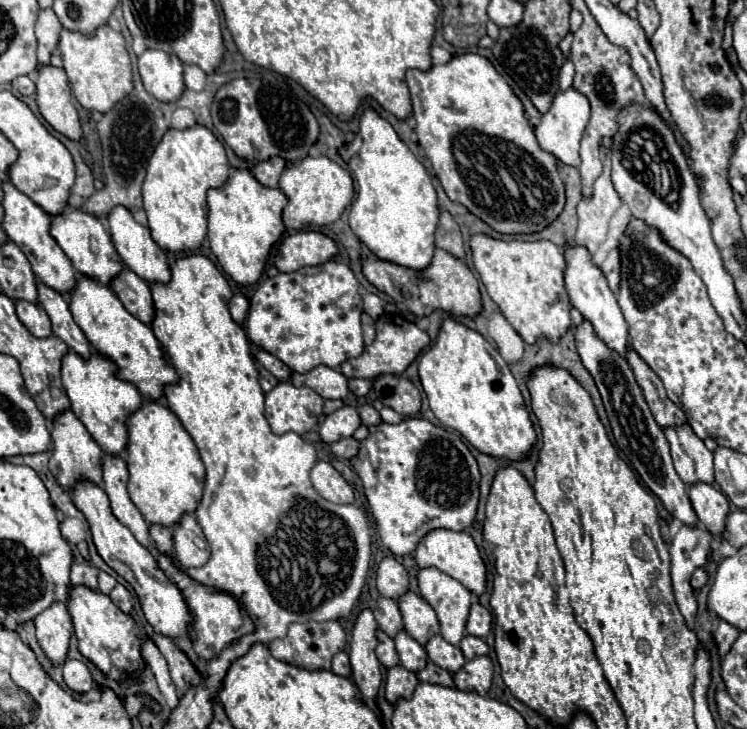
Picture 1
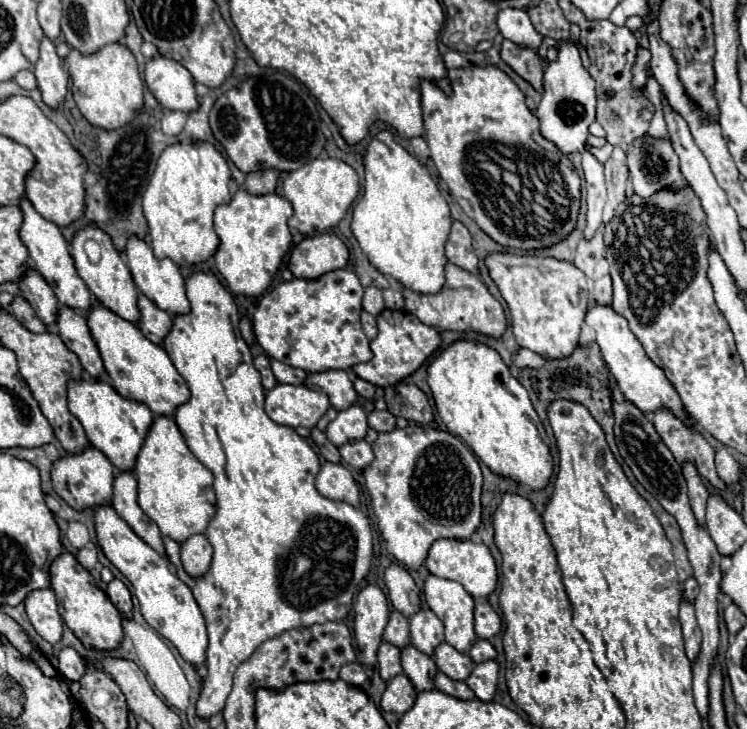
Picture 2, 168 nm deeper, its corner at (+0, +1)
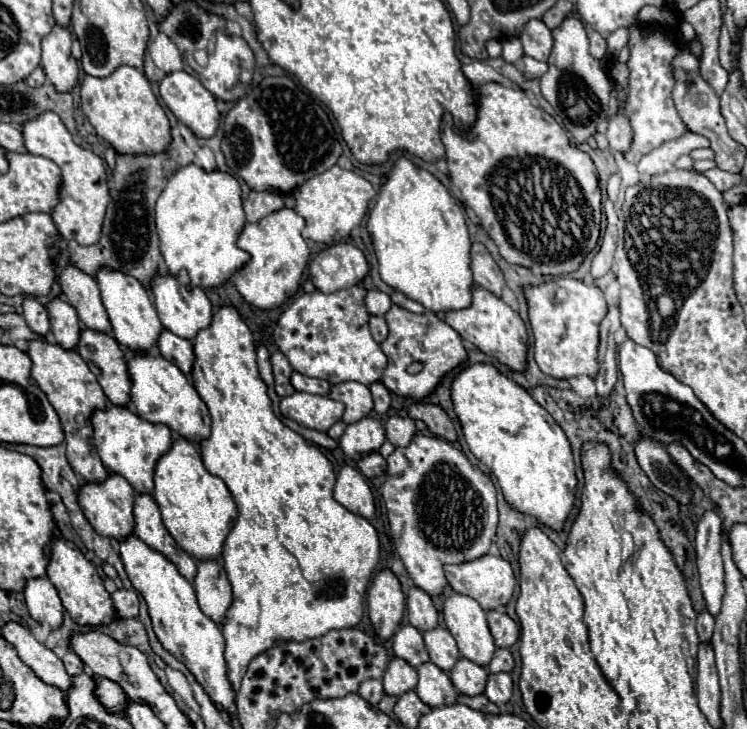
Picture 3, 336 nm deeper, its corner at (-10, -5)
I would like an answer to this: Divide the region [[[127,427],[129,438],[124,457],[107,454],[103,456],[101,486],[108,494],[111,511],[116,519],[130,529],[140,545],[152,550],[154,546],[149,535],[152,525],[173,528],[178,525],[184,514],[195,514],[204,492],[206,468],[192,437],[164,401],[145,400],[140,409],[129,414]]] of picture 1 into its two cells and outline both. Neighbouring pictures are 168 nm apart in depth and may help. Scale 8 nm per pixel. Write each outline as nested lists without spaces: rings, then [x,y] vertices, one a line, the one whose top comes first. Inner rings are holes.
[[[145,400],[140,409],[129,414],[127,427],[129,438],[124,460],[129,471],[127,490],[130,499],[151,526],[173,528],[184,514],[195,514],[200,506],[206,480],[206,468],[200,458],[200,452],[178,417],[164,401]]]
[[[115,455],[103,456],[103,485],[102,490],[108,494],[111,511],[116,519],[123,523],[133,533],[138,543],[149,550],[154,549],[149,535],[150,523],[146,522],[142,513],[132,503],[127,490],[129,471],[124,457]]]

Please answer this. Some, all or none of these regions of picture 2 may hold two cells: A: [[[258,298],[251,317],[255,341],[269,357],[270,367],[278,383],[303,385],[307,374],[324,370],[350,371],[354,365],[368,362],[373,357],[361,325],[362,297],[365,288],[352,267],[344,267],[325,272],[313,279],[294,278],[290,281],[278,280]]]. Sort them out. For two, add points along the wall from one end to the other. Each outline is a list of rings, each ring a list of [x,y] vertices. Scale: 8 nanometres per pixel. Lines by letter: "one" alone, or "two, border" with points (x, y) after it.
A: two, border (269, 359), (274, 357), (294, 367), (303, 369), (307, 373)

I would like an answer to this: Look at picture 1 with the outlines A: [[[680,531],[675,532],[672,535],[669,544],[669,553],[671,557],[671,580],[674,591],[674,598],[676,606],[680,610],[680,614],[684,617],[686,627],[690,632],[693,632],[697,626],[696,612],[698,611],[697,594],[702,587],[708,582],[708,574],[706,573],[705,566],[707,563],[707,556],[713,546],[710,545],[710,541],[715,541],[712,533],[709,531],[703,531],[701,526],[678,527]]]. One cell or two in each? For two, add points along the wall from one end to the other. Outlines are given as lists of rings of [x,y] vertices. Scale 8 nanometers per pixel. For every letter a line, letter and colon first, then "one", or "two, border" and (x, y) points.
A: two, border (704, 567), (699, 566), (689, 578), (689, 584), (696, 592)

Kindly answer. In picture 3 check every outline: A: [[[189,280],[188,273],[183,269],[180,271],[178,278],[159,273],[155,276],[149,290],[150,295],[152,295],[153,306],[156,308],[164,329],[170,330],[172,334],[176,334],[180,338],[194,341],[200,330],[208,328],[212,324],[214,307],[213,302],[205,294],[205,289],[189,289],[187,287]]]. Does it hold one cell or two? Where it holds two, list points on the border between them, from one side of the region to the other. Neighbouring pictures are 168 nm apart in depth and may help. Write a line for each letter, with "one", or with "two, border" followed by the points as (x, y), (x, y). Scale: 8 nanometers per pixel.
A: one

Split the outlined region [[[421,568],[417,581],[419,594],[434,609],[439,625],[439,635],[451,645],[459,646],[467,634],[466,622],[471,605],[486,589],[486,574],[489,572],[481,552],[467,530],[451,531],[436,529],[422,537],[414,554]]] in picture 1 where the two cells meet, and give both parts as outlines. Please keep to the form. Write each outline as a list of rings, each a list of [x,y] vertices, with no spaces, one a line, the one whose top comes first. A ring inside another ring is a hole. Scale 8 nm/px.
[[[436,529],[430,531],[428,535],[422,537],[414,554],[416,563],[421,569],[435,567],[446,573],[449,577],[462,583],[468,591],[472,592],[474,597],[479,598],[486,589],[486,574],[489,572],[485,561],[481,557],[481,552],[476,546],[474,539],[467,530],[451,531],[449,529]]]
[[[435,567],[421,569],[417,575],[419,594],[434,609],[438,617],[440,625],[439,635],[451,645],[459,646],[462,638],[467,634],[466,622],[471,605],[473,605],[475,600],[473,593],[468,591],[462,583],[449,577],[446,573],[442,573],[442,571],[439,571]]]

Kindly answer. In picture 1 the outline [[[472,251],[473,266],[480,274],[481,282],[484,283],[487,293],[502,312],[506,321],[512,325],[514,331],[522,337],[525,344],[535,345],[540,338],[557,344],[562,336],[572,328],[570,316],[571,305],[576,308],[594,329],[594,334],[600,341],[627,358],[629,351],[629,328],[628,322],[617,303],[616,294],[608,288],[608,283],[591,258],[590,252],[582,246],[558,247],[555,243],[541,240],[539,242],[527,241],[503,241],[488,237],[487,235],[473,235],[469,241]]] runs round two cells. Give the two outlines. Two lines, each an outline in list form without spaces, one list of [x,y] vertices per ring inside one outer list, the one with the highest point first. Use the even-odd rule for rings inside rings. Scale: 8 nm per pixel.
[[[473,235],[469,241],[473,266],[480,274],[487,293],[525,344],[535,345],[540,338],[557,344],[572,328],[571,301],[565,286],[566,256],[555,243],[503,241],[487,235]]]
[[[582,246],[564,247],[566,256],[565,286],[570,297],[571,305],[576,308],[594,329],[594,334],[600,341],[618,353],[621,357],[627,358],[629,351],[629,328],[628,322],[617,303],[616,294],[608,288],[608,283],[591,258],[590,252]]]

